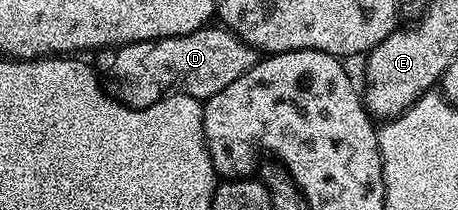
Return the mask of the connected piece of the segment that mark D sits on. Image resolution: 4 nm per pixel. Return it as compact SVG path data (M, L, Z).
M204 26L193 33L179 37L157 38L155 41L132 42L130 45L115 49L109 48L109 58L113 58L113 66L100 66L100 71L114 77L124 76L114 95L118 101L133 109L140 109L142 104L157 103L159 99L166 97L172 88L177 87L182 93L189 94L204 102L216 92L221 92L223 88L227 88L232 81L249 71L259 60L258 51L251 49L233 31L222 26L211 27Z

